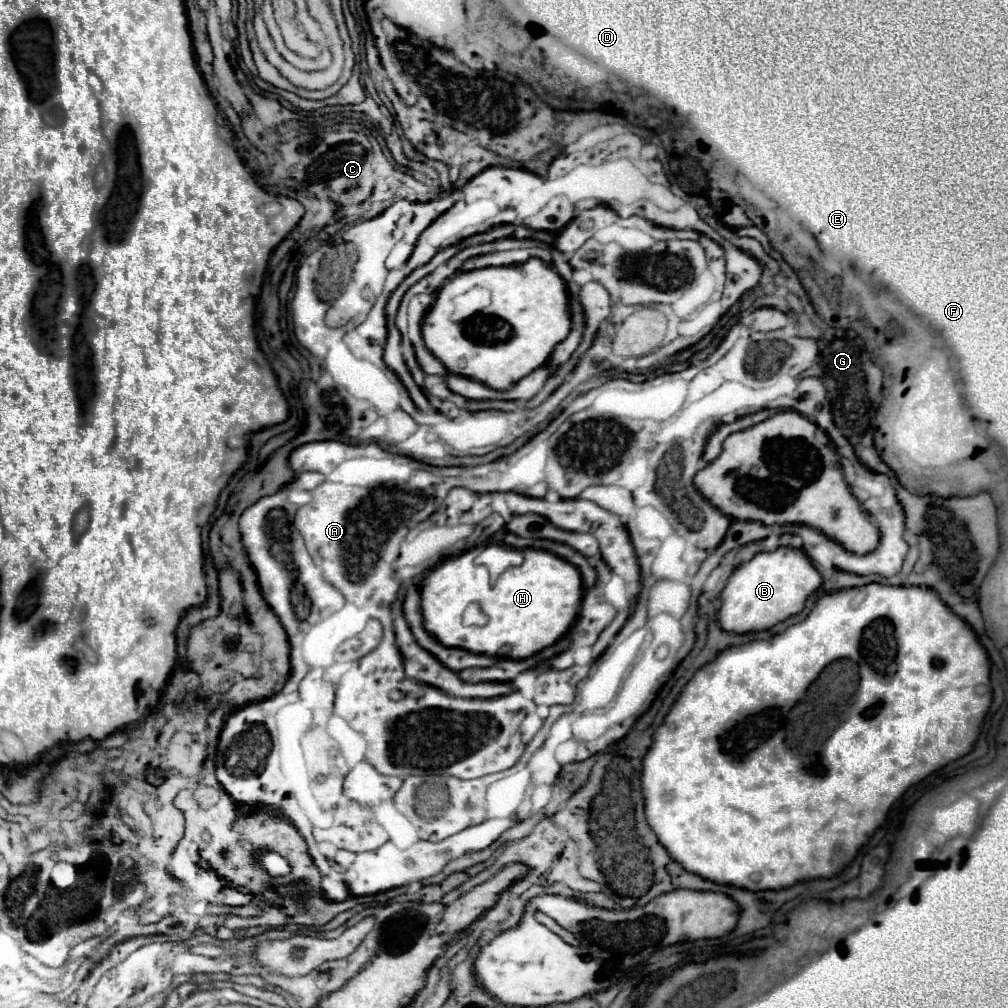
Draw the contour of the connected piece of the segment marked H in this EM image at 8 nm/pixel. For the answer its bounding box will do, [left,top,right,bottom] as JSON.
[420,549,582,659]

